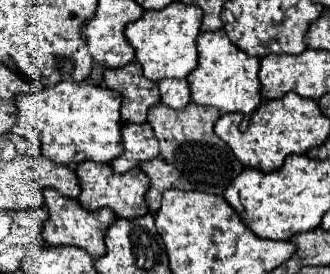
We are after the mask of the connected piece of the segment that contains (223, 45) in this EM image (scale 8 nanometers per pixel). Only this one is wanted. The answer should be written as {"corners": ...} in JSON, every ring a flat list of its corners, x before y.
{"corners":[[223,29,199,33,197,49,199,49,199,65,187,77,193,103,217,107,221,113,239,111,239,113,251,115,263,101,261,83,257,77,259,57,251,57,245,51,241,51,237,45,233,45,231,39,223,33]]}

